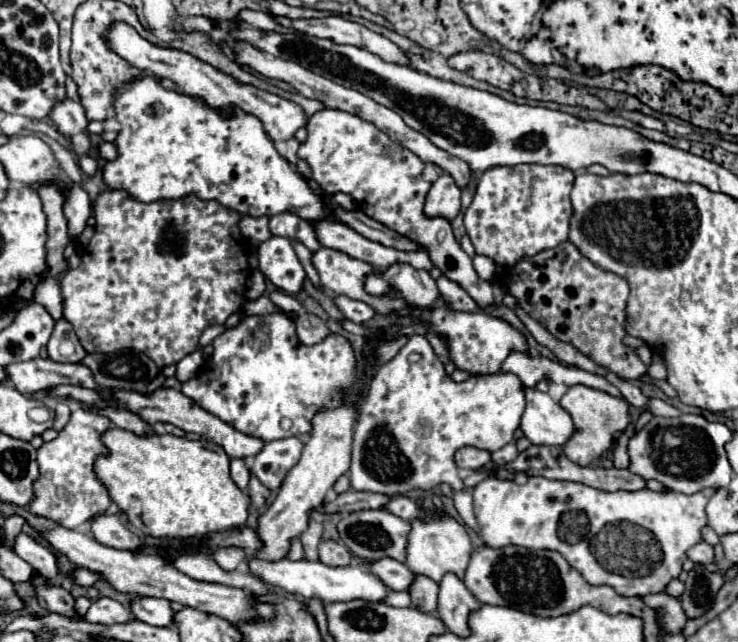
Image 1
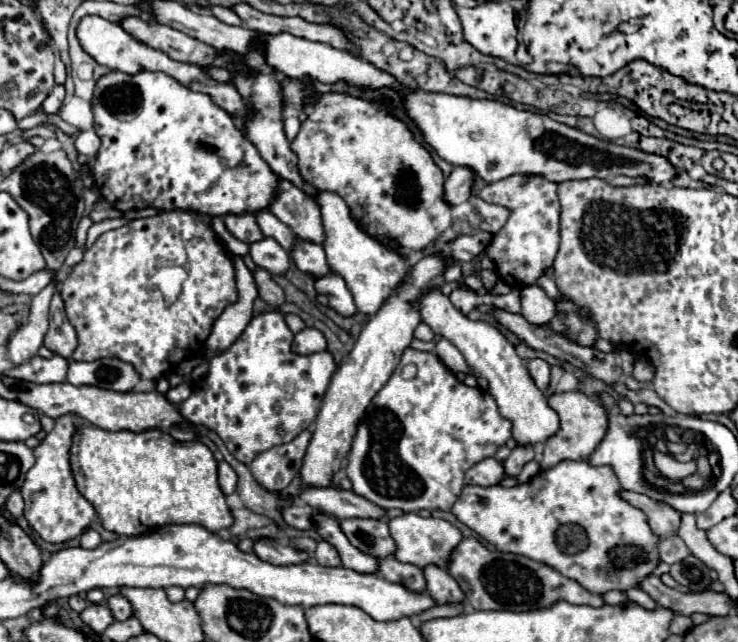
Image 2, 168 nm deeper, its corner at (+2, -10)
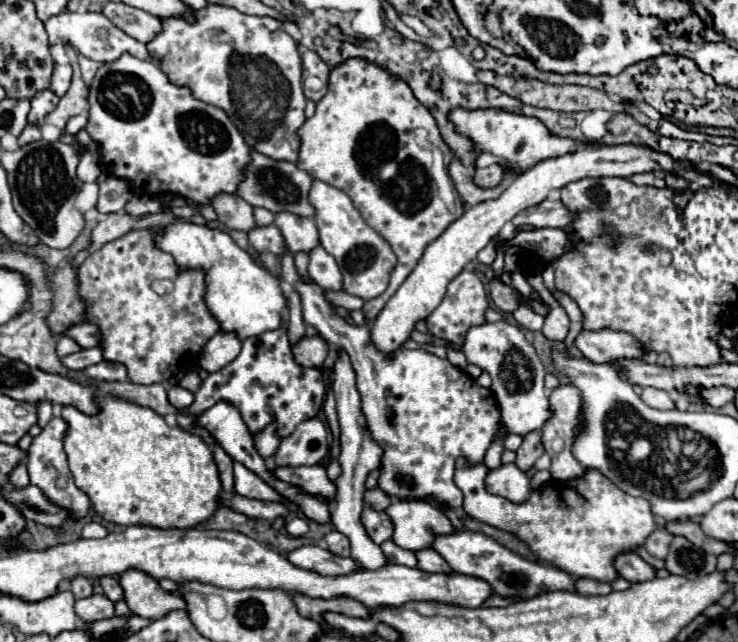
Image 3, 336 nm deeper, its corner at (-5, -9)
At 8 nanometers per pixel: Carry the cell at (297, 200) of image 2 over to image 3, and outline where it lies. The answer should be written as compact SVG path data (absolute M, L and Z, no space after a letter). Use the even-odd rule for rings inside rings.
M252 151L252 161L244 169L244 179L238 185L236 195L246 199L252 207L264 207L272 213L290 211L290 213L296 213L302 217L312 217L314 209L306 199L310 185L312 185L312 177L306 171L298 169L294 163L276 161L276 159L270 159L258 151Z

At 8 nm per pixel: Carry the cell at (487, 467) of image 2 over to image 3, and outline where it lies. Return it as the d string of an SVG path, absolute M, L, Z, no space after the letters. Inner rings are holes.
M514 463L490 471L486 477L486 489L512 503L524 503L532 493L530 479Z

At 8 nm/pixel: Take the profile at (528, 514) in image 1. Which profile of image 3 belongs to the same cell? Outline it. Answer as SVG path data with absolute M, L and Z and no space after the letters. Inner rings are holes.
M458 463L454 483L464 495L462 509L482 523L516 533L542 561L570 575L596 581L616 579L614 557L622 551L634 551L656 529L650 503L642 497L626 495L598 471L586 471L582 477L564 483L548 481L522 505L488 493L484 483L488 471L484 463L478 463L478 467Z

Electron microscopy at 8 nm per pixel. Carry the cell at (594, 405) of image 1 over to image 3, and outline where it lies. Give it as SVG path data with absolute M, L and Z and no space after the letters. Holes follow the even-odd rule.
M560 385L550 393L552 417L542 427L542 445L544 445L546 453L552 457L550 473L556 481L576 479L576 477L584 475L584 467L572 455L572 441L574 441L574 435L576 435L578 423L580 423L580 407L582 407L580 391L574 385Z

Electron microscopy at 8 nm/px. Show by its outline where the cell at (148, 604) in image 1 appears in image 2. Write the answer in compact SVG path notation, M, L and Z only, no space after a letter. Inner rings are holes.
M119 594L111 596L107 604L109 604L109 608L111 608L111 612L117 620L129 620L131 616L135 616L135 610L131 608L131 602L127 598L119 596Z

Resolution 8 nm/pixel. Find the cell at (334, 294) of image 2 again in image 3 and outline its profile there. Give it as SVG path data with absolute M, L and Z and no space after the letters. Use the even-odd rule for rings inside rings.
M322 245L310 251L310 265L308 275L314 283L318 283L326 291L340 291L342 289L342 273L330 253Z

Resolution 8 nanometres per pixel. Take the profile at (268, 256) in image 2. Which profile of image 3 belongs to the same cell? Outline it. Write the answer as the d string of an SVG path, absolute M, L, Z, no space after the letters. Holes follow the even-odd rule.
M266 225L266 227L254 227L248 231L248 241L256 251L268 249L274 255L282 255L286 251L284 239L278 231L276 225Z

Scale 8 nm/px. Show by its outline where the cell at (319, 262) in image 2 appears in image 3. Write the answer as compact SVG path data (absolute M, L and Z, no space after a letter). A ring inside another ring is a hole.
M280 211L274 215L274 225L280 229L286 247L292 253L312 251L318 241L318 229L310 217L300 217L288 211Z

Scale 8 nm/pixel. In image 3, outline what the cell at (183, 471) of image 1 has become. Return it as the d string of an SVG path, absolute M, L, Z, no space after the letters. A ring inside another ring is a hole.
M98 397L98 407L102 407L102 411L98 411L98 415L86 415L74 407L62 407L62 419L66 419L68 423L68 429L66 429L66 435L64 435L64 451L68 455L68 463L70 463L70 471L74 475L74 481L76 485L90 497L96 513L106 519L106 521L112 521L112 523L118 523L118 525L148 525L148 527L196 527L200 523L204 523L206 519L212 517L212 513L218 509L218 499L220 499L220 491L222 491L222 485L220 485L220 479L218 479L218 467L214 463L214 457L212 457L212 451L210 447L204 443L202 437L174 425L170 427L162 415L158 415L156 411L152 411L150 407L142 407L142 405L136 405L136 403L130 403L130 401L124 401L124 399L114 399L114 397Z

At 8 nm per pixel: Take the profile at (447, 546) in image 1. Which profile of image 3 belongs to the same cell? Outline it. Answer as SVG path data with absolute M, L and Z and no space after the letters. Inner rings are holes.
M392 499L386 515L394 523L394 543L410 551L432 547L436 535L454 533L450 519L426 501Z

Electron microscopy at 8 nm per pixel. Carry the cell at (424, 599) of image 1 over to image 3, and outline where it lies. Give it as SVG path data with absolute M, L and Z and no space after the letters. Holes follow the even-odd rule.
M388 539L386 543L380 545L384 555L388 557L388 561L398 563L398 565L406 565L406 567L416 567L416 555L412 551L406 551L402 547L398 547L392 539Z

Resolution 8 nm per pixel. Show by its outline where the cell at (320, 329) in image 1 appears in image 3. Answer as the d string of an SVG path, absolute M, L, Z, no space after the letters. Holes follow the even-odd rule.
M304 337L292 347L292 353L298 365L320 369L328 355L328 343L322 337Z

